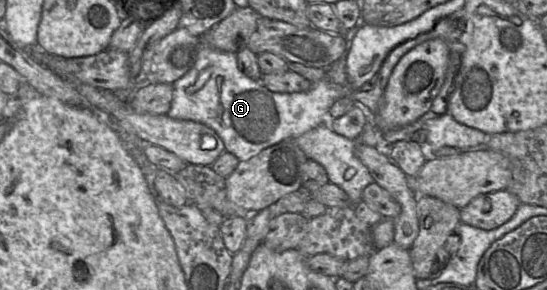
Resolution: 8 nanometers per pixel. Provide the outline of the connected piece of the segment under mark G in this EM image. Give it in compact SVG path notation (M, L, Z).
M360 23L343 33L347 41L343 55L326 69L326 76L318 82L312 82L308 91L295 93L275 93L268 90L260 80L253 80L244 75L237 65L234 52L220 51L211 47L205 40L205 33L200 38L200 48L193 67L173 83L173 98L166 115L173 119L190 120L212 128L222 139L225 151L235 155L239 161L246 161L262 150L288 139L295 139L313 128L329 121L329 110L339 99L350 97L353 91L347 72L346 59L351 42L360 28Z

